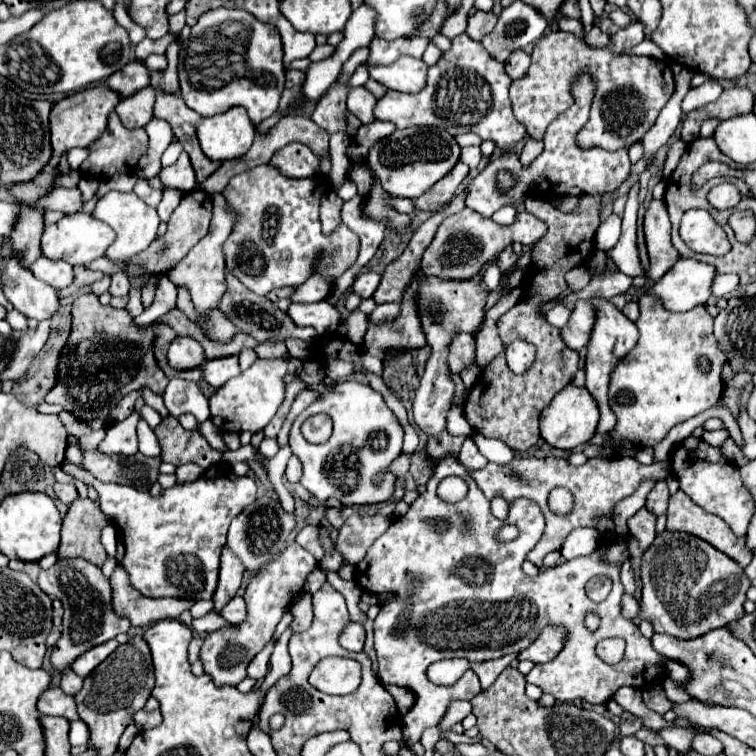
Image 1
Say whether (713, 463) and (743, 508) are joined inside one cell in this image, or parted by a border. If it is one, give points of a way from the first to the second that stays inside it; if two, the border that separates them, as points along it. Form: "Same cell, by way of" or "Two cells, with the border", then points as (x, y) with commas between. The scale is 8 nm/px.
Same cell, by way of (726, 489)

